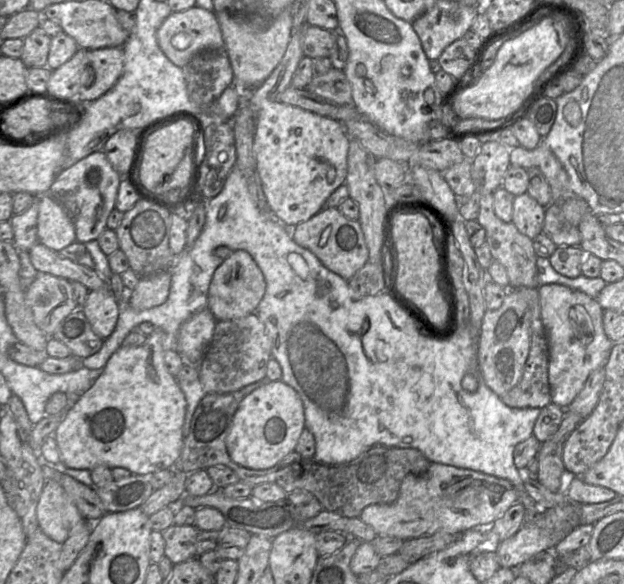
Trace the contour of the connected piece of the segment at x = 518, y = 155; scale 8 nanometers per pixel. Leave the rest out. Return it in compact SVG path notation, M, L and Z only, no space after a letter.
M543 141L532 150L521 145L510 148L510 165L525 169L539 168L545 176L552 194L552 203L560 203L571 193L569 176L553 153Z

